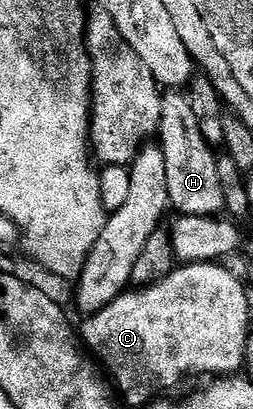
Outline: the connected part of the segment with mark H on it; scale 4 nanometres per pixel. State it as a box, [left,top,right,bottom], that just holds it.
[160,91,226,217]

